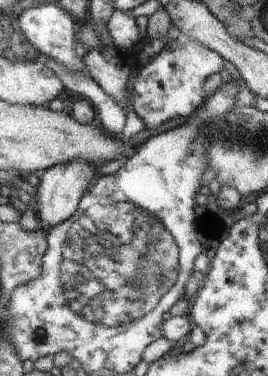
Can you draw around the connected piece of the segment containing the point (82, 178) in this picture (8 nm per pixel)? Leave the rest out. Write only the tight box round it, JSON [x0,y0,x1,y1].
[33,161,93,230]

